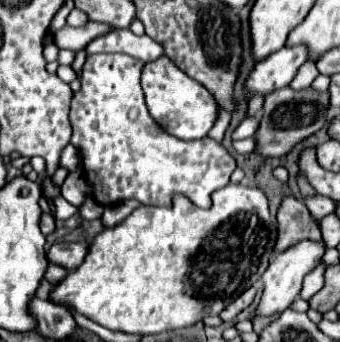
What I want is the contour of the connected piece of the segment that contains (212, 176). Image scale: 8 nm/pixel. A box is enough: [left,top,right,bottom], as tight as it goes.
[70,54,236,208]

